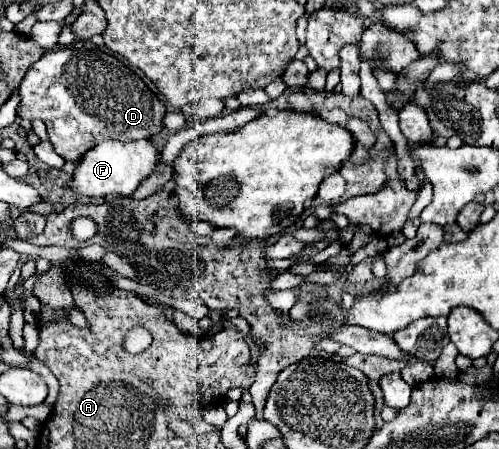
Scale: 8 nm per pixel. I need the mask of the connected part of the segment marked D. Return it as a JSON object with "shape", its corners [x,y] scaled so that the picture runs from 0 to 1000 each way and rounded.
{"shape":[[[126,107],[90,116],[50,165],[38,192],[38,236],[34,258],[50,267],[82,263],[94,281],[98,316],[110,339],[134,361],[154,361],[174,334],[194,325],[194,316],[234,307],[234,312],[283,312],[303,307],[327,290],[331,236],[319,218],[291,192],[291,183],[234,125],[206,111],[158,111]]]}

